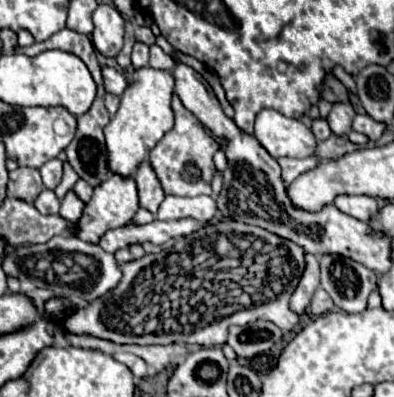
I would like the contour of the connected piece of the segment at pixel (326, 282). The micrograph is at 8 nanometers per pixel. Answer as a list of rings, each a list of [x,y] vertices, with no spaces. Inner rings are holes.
[[[323,256],[321,288],[327,290],[335,306],[347,314],[357,314],[367,308],[367,298],[377,288],[377,276],[373,270],[355,260]]]

